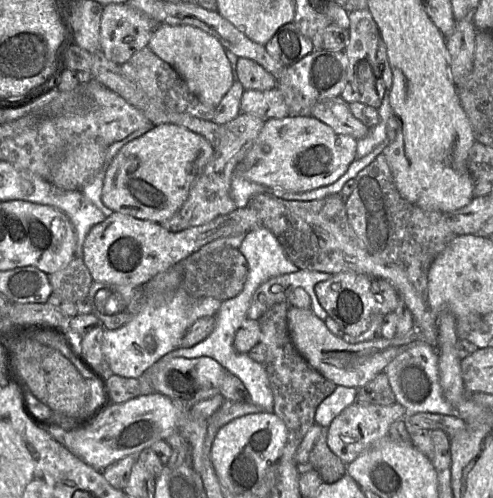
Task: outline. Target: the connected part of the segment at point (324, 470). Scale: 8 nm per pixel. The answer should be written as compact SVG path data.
M322 428L309 455L309 461L313 469L321 476L324 482L337 482L342 478L345 471L345 463L334 454L327 444L327 428Z

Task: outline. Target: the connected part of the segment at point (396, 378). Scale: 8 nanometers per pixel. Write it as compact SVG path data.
M425 340L416 347L409 348L406 360L398 360L401 353L396 355L386 366L386 373L396 402L402 405L408 413L428 412L442 415L455 415L456 409L443 396L439 381L437 349Z

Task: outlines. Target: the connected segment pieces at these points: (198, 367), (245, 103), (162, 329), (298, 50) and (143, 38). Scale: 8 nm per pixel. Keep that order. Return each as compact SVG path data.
M174 357L165 364L161 364L155 374L151 374L151 381L156 392L168 396L182 408L191 408L196 403L219 393L220 378L226 370L213 358Z
M278 87L266 91L245 90L240 102L240 111L264 121L289 115L284 96Z
M179 262L166 271L156 274L144 286L147 302L126 324L117 329L105 329L102 340L102 353L110 372L127 378L140 378L164 355L179 347L187 329L203 315L214 316L222 301L207 297L193 305L181 287L182 263Z
M294 21L281 26L273 37L265 44L267 52L282 65L289 67L306 55L314 51L314 46L310 39L305 37Z
M128 3L107 4L100 22L101 51L107 59L121 65L148 46L158 25Z

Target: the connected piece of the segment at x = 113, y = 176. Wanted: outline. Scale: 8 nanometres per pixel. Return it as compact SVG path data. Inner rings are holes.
M172 123L155 125L142 136L125 144L115 155L105 173L102 201L114 212L162 223L170 219L183 205L191 186L210 161L213 153L213 145L200 134Z

